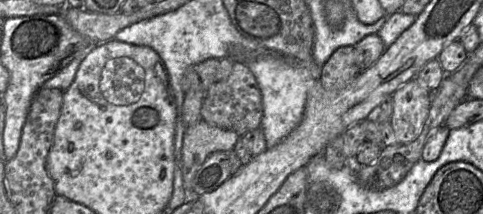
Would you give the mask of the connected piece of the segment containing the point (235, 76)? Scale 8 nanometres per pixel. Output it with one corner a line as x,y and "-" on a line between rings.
233,62
233,69
226,80
216,81
207,91
201,106
202,120
210,125
233,131
242,136
259,128
263,117
262,95
249,68

